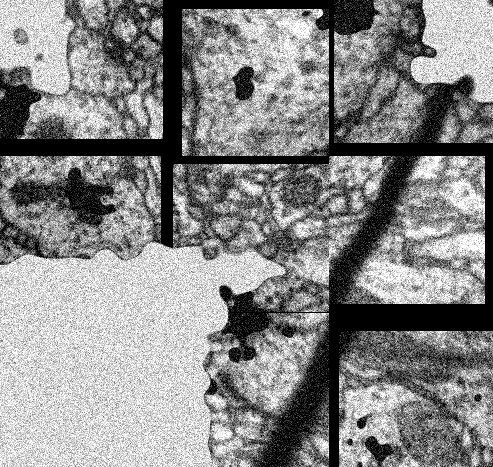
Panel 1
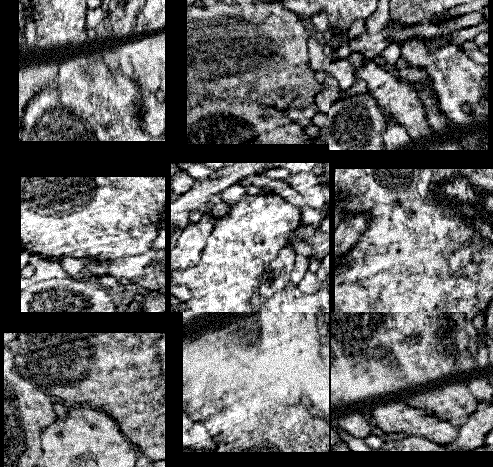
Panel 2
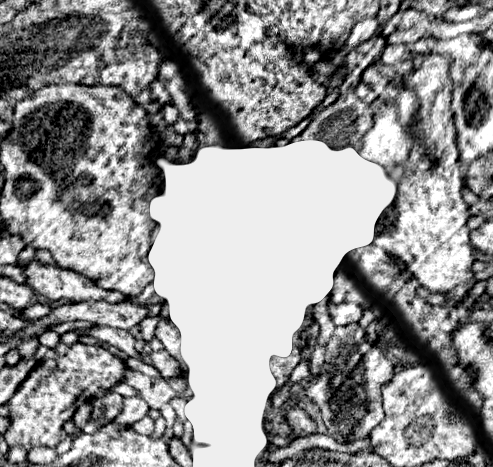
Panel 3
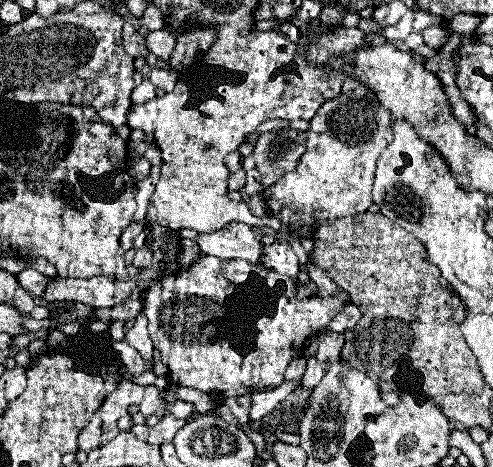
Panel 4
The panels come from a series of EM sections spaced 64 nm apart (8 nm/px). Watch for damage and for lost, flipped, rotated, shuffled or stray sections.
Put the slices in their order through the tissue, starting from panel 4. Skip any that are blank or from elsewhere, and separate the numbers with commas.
4, 2, 3, 1

